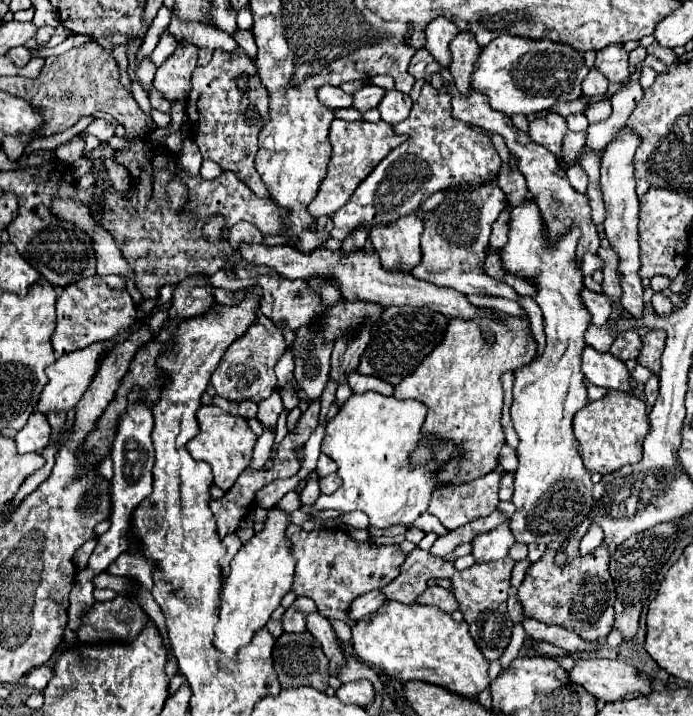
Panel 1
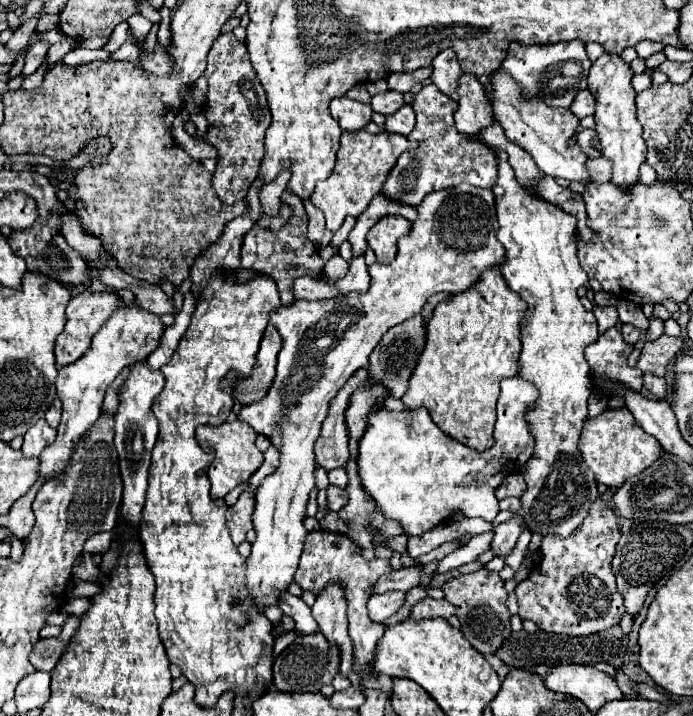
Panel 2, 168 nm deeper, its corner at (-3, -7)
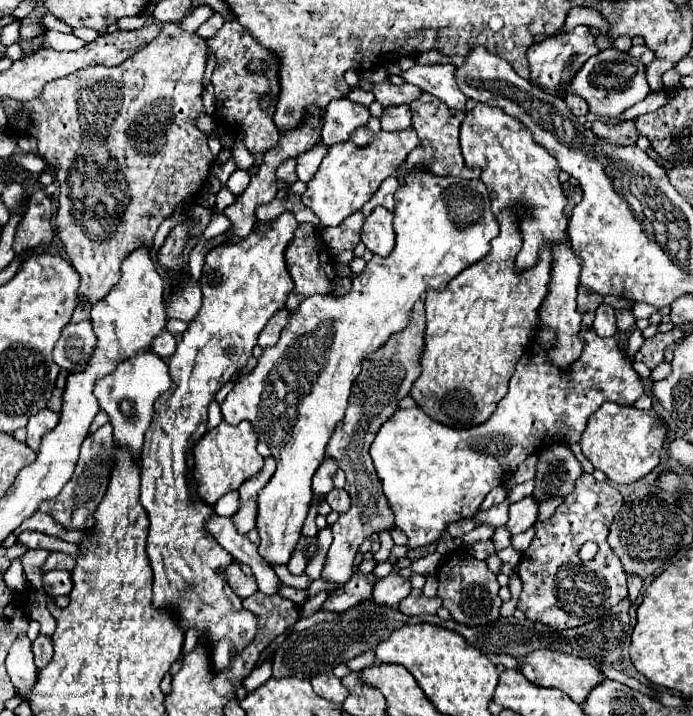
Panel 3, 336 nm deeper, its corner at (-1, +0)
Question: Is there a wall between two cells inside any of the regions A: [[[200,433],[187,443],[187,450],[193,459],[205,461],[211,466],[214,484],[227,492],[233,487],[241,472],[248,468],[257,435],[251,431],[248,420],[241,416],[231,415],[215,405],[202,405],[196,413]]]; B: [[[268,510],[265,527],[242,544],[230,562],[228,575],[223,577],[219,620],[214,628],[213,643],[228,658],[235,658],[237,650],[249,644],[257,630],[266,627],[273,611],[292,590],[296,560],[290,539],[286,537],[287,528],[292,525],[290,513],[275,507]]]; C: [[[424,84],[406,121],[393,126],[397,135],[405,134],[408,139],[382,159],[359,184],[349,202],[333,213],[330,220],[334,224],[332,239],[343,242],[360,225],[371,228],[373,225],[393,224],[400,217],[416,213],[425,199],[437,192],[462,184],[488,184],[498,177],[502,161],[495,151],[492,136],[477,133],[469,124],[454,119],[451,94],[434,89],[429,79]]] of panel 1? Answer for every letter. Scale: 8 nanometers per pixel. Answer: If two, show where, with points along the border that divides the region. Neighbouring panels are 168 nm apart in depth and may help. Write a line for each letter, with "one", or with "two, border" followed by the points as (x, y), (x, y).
A: one
B: one
C: one

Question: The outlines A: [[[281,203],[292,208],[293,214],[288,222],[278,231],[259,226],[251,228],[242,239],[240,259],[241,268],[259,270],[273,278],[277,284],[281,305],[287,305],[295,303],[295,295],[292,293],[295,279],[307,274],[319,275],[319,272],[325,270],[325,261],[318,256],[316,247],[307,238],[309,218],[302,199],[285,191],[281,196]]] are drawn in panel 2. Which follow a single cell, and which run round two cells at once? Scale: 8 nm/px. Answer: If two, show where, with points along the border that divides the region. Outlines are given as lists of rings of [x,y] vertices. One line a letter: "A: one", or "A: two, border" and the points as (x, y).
A: one

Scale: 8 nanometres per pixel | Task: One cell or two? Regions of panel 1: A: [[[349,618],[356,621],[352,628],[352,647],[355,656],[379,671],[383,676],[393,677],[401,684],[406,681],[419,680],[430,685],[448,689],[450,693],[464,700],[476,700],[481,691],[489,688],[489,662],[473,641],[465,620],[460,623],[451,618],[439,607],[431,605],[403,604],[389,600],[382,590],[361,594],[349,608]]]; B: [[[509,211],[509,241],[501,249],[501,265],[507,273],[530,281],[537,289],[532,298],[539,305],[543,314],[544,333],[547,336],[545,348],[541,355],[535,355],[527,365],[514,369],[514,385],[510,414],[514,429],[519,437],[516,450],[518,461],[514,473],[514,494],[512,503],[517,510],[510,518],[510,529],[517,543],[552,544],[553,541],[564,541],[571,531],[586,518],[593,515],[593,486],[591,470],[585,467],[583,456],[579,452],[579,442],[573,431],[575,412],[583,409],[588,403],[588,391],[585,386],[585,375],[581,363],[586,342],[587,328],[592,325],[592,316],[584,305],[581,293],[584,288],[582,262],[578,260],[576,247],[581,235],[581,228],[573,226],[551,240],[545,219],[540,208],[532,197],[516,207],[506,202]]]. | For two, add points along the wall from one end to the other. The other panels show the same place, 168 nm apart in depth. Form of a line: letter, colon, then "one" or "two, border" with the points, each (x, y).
A: two, border (390, 600), (367, 618), (361, 618), (356, 622)
B: one

